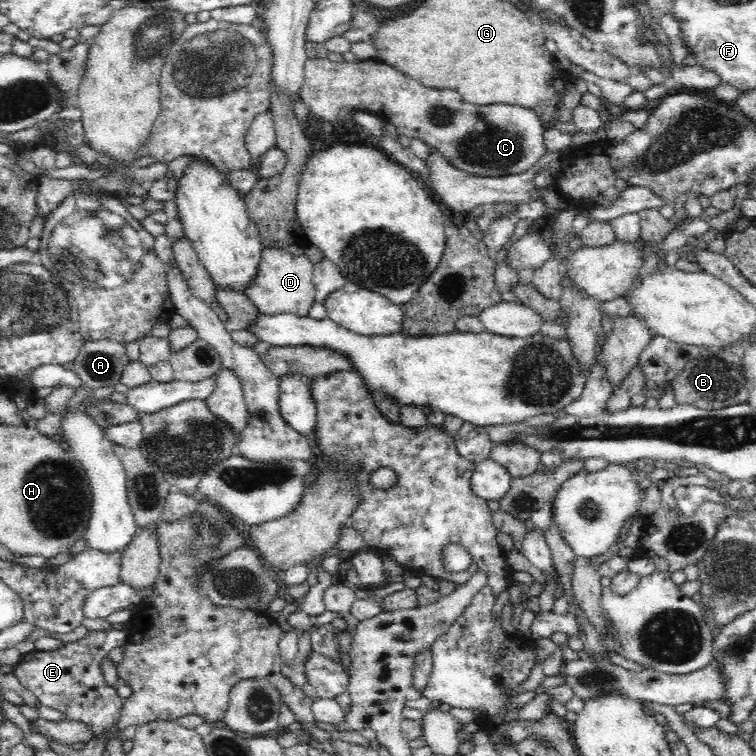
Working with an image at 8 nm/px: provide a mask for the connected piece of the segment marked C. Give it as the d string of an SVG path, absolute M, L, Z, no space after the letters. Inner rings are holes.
M325 57L308 58L306 61L300 95L309 112L314 112L324 121L344 121L352 118L355 111L369 112L384 121L392 122L400 134L419 138L432 151L446 157L452 166L481 177L503 177L526 172L541 156L549 152L542 137L546 130L545 124L528 108L511 104L472 104L458 91L424 87L400 70L378 60L344 61L340 64Z

